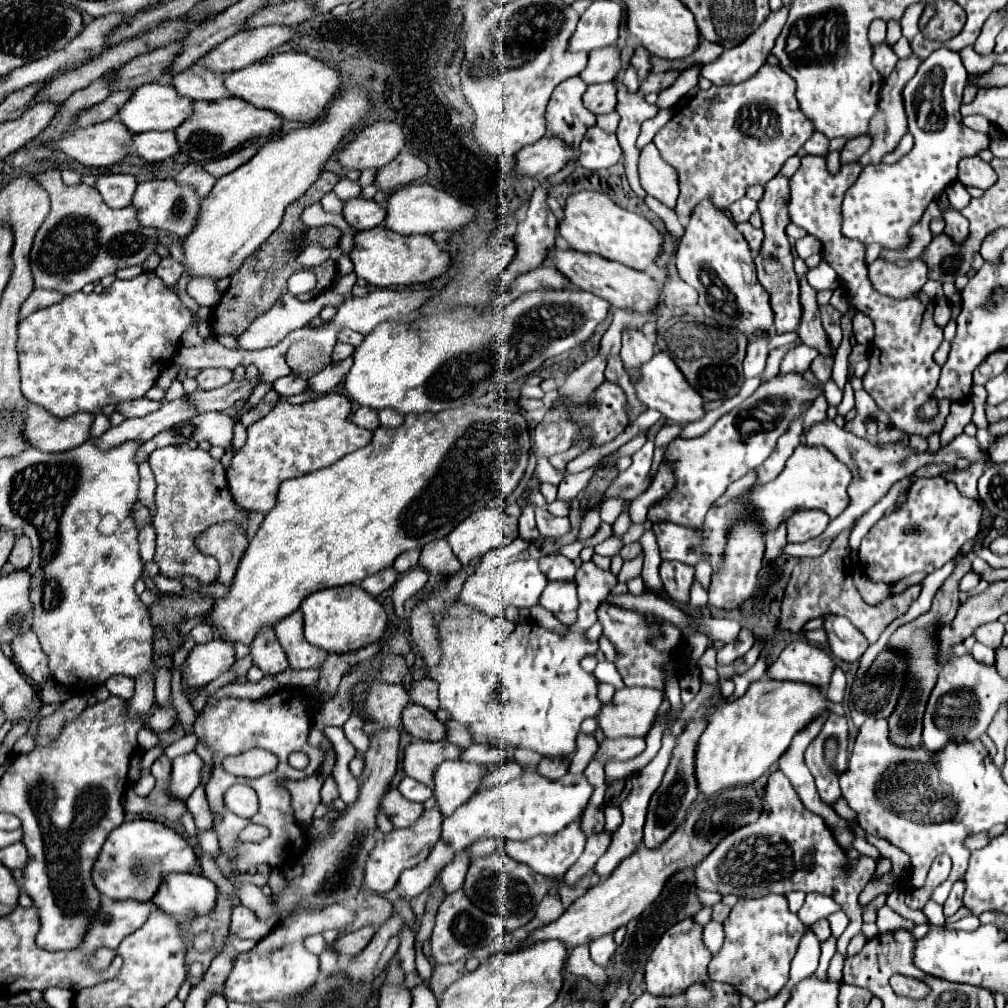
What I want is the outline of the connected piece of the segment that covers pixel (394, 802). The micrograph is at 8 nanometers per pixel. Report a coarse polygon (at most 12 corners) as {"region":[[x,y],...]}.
{"region":[[398,789],[382,799],[382,811],[394,827],[410,827],[424,807],[404,801]]}

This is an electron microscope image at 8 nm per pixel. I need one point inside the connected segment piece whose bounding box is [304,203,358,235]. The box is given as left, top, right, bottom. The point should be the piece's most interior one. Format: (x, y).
(314, 215)

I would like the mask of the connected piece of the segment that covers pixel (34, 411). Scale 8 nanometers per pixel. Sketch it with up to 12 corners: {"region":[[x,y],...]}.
{"region":[[30,403],[24,439],[60,453],[90,439],[92,413],[52,417]]}

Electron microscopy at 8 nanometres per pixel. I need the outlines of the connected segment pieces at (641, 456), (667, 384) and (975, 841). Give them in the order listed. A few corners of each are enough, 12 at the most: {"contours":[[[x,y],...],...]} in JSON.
{"contours":[[[654,445],[632,455],[632,465],[616,477],[606,499],[632,501],[650,485]],[[656,351],[632,385],[648,409],[686,425],[706,401]],[[974,835],[964,841],[970,851],[986,847],[994,835]]]}

